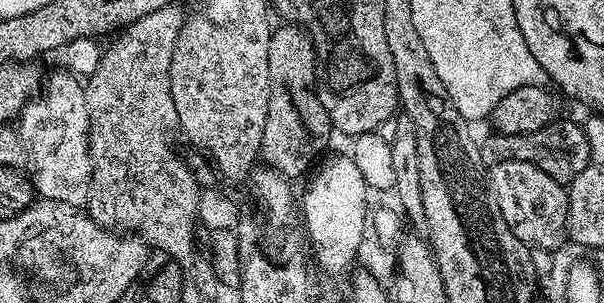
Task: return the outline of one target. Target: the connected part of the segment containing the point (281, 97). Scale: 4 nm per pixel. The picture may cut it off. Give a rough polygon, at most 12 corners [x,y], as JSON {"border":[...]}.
{"border":[[304,26],[273,27],[260,158],[297,181],[328,145]]}

